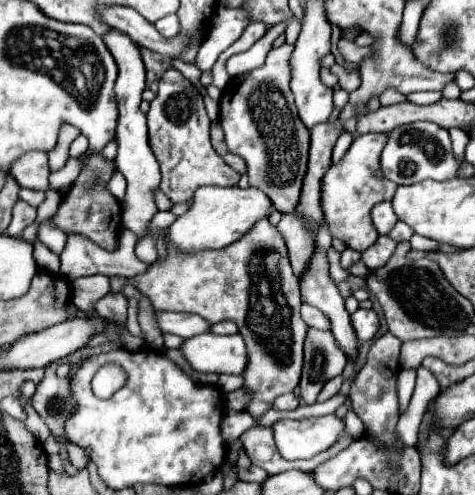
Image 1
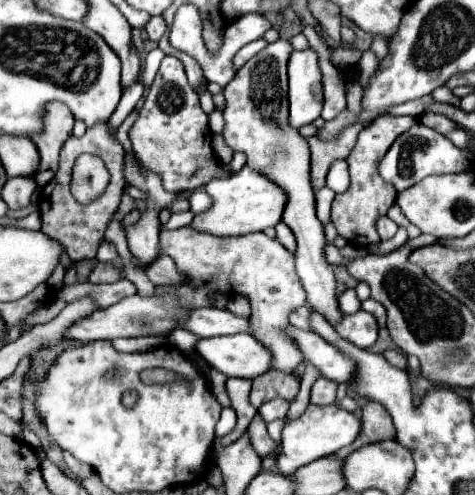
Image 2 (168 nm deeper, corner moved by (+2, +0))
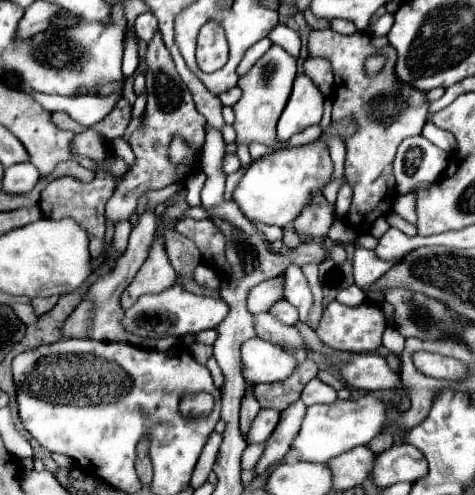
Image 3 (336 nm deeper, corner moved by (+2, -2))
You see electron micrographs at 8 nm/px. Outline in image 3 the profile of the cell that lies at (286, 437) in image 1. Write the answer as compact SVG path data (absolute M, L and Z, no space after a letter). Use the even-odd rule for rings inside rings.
M371 395L341 401L337 399L331 405L311 405L307 407L299 435L295 437L291 449L297 451L299 461L309 463L327 463L331 457L337 457L353 447L367 445L385 425L385 405Z

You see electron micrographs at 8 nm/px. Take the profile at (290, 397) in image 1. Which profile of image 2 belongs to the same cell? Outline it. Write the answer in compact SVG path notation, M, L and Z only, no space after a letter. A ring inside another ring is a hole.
M273 399L273 401L267 401L265 405L259 407L259 415L265 419L265 423L269 423L273 419L285 417L287 409L289 409L289 401L285 401L285 399Z

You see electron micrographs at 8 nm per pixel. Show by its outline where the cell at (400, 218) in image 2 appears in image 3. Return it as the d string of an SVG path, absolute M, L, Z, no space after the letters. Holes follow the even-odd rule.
M407 193L407 195L399 195L393 203L393 211L403 217L405 221L409 221L411 225L415 225L417 215L415 215L415 193Z

